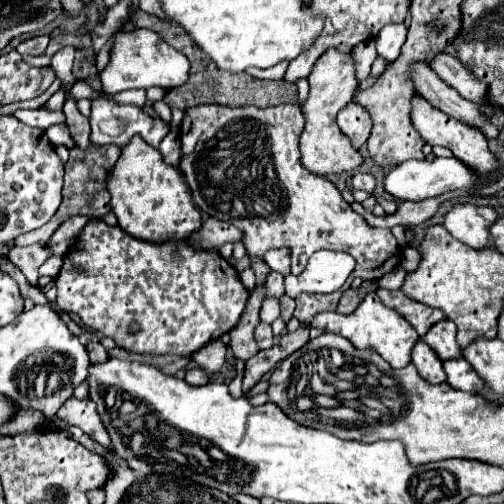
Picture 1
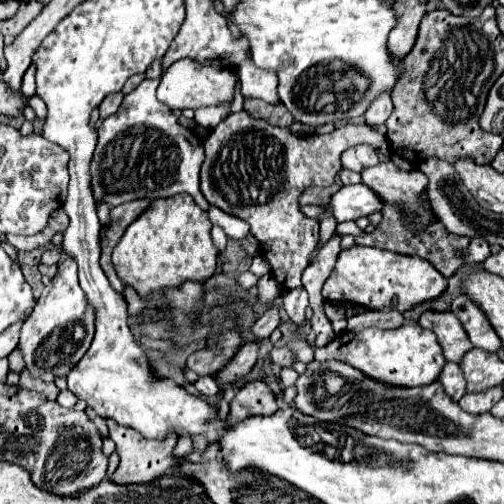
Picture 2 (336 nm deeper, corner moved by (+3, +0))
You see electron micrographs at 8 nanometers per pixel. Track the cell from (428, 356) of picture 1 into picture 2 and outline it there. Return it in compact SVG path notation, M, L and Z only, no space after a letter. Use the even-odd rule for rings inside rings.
M456 363L444 365L444 373L440 375L440 383L444 385L444 391L454 401L460 401L460 397L464 397L464 393L466 393L466 379L464 379L460 365L456 365Z

